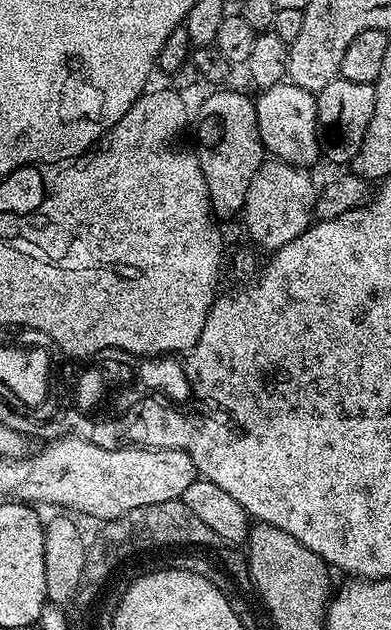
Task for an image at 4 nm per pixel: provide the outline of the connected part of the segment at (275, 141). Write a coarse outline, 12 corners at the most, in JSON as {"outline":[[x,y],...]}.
{"outline":[[290,82],[254,103],[264,151],[320,161],[316,95]]}

